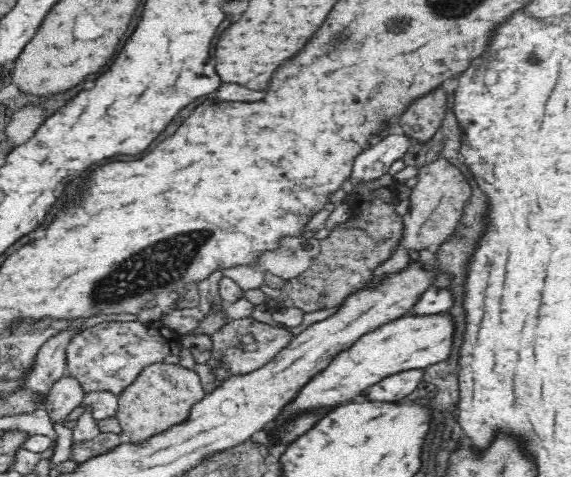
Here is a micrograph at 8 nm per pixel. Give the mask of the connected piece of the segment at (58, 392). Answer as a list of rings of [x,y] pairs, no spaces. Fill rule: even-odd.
[[[70,375],[57,380],[45,396],[44,408],[48,412],[50,421],[53,424],[71,425],[71,412],[82,404],[84,394],[81,385]]]

